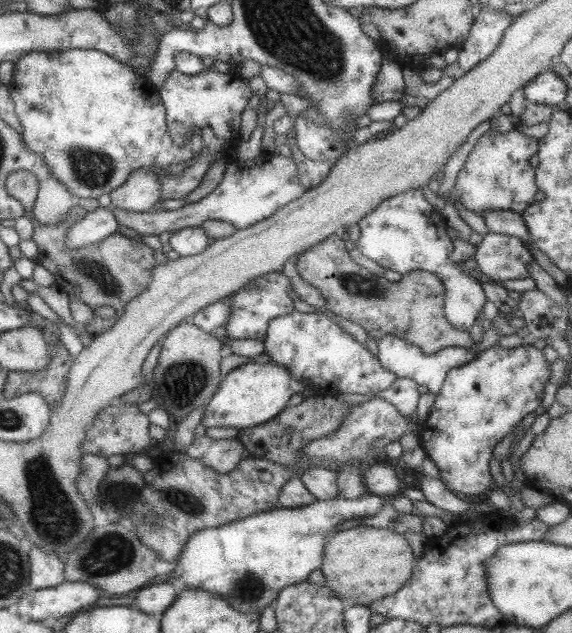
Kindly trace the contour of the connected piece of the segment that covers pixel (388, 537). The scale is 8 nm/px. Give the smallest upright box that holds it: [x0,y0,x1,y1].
[320,525,415,607]

